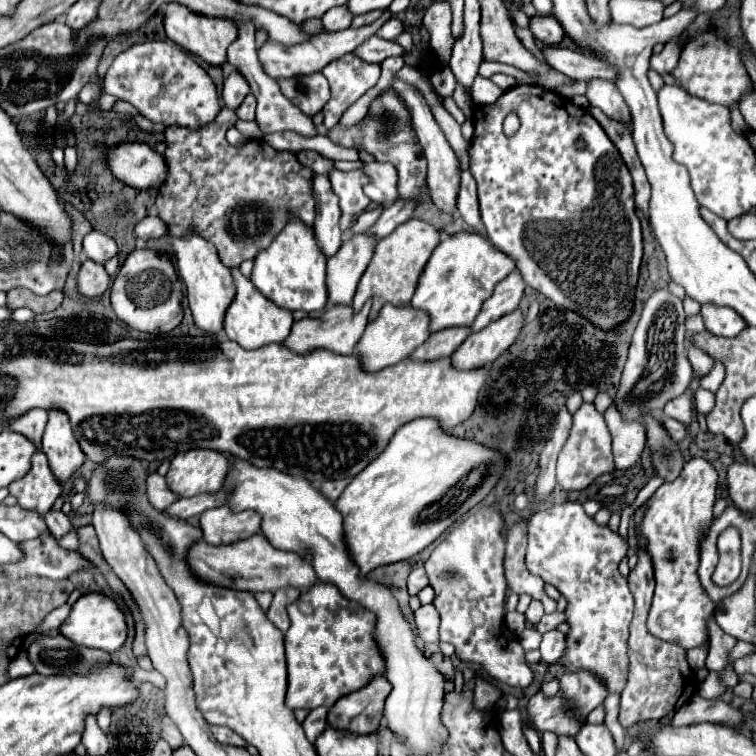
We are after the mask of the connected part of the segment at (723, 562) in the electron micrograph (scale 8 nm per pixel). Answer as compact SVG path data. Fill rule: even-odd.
M734 527L718 537L718 549L720 561L712 577L716 585L730 585L740 575L740 535Z

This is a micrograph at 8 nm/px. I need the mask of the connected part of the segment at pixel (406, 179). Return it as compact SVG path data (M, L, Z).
M388 87L370 103L366 117L360 123L352 127L344 127L338 123L332 129L328 129L326 137L336 145L366 151L376 161L392 163L398 171L400 199L406 199L406 197L410 199L424 185L424 179L426 179L424 149L420 149L420 143L416 141L416 133L412 133L412 121L408 121L408 111L404 109L404 105L400 105L400 101L396 101L396 97L392 97L392 93L388 93Z

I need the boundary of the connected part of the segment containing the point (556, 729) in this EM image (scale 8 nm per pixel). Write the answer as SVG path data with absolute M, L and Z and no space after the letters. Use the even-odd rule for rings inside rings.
M536 693L528 705L526 705L526 721L530 727L534 727L538 733L558 733L560 735L576 735L582 727L572 715L568 717L568 711L562 709L560 693L554 699L544 699L542 693Z

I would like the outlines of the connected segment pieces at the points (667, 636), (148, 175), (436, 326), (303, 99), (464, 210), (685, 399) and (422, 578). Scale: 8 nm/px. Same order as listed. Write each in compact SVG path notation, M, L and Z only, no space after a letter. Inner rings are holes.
M690 459L674 483L664 483L658 493L644 503L642 523L636 525L638 535L646 539L646 553L650 555L656 579L648 631L662 641L682 645L686 651L710 643L708 621L716 605L712 605L712 599L704 593L696 569L700 563L700 537L704 537L708 519L712 519L716 483L718 473L706 459Z
M122 143L108 155L108 167L116 179L134 189L158 189L168 177L164 157L146 143Z
M460 231L434 249L412 297L412 305L430 313L430 329L440 331L446 327L472 325L482 309L482 303L492 295L494 287L516 269L516 261L500 253L492 243L472 231Z
M310 73L300 77L288 77L288 79L280 77L276 79L276 83L280 85L284 97L288 97L306 115L318 113L330 99L328 81L322 73Z
M462 171L460 173L460 193L458 193L458 199L456 199L456 207L458 207L458 213L462 215L462 219L472 229L480 227L482 221L480 221L480 211L478 211L476 181L474 181L470 171Z
M686 391L684 395L668 401L666 407L664 407L664 415L672 417L672 419L684 423L684 425L688 425L690 417L692 417L692 411L690 411L690 391Z
M416 567L410 577L408 577L408 593L416 595L420 589L424 589L428 585L428 577L424 573L424 567Z

